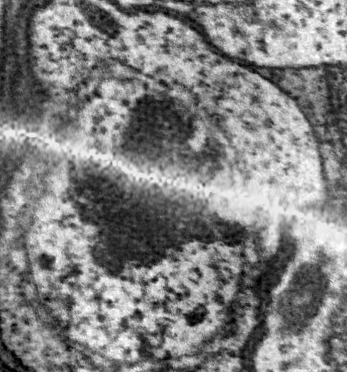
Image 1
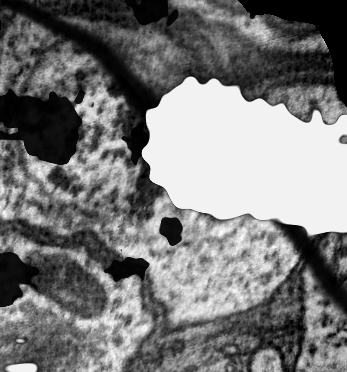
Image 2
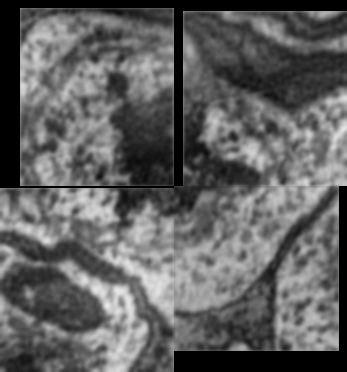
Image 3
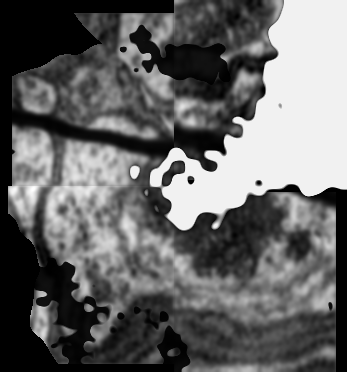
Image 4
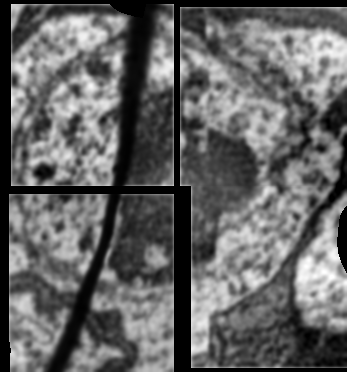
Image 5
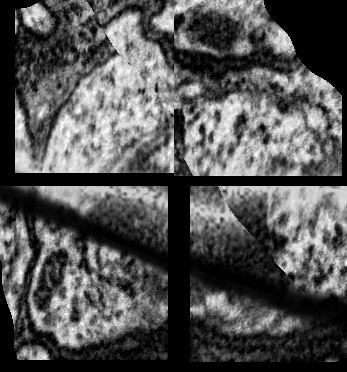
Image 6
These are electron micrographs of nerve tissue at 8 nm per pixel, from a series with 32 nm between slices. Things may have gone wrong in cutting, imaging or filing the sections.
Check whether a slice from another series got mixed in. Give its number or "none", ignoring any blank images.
none

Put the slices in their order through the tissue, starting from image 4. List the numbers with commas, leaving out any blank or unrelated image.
4, 3, 2, 1, 6, 5

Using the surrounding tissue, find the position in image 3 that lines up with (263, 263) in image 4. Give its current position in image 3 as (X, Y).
(151, 89)

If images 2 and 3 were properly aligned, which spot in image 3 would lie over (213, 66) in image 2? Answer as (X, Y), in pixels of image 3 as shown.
(240, 56)

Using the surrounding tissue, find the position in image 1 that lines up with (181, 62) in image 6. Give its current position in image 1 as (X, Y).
(286, 256)

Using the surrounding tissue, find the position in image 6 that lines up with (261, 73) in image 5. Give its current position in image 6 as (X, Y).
(128, 290)

